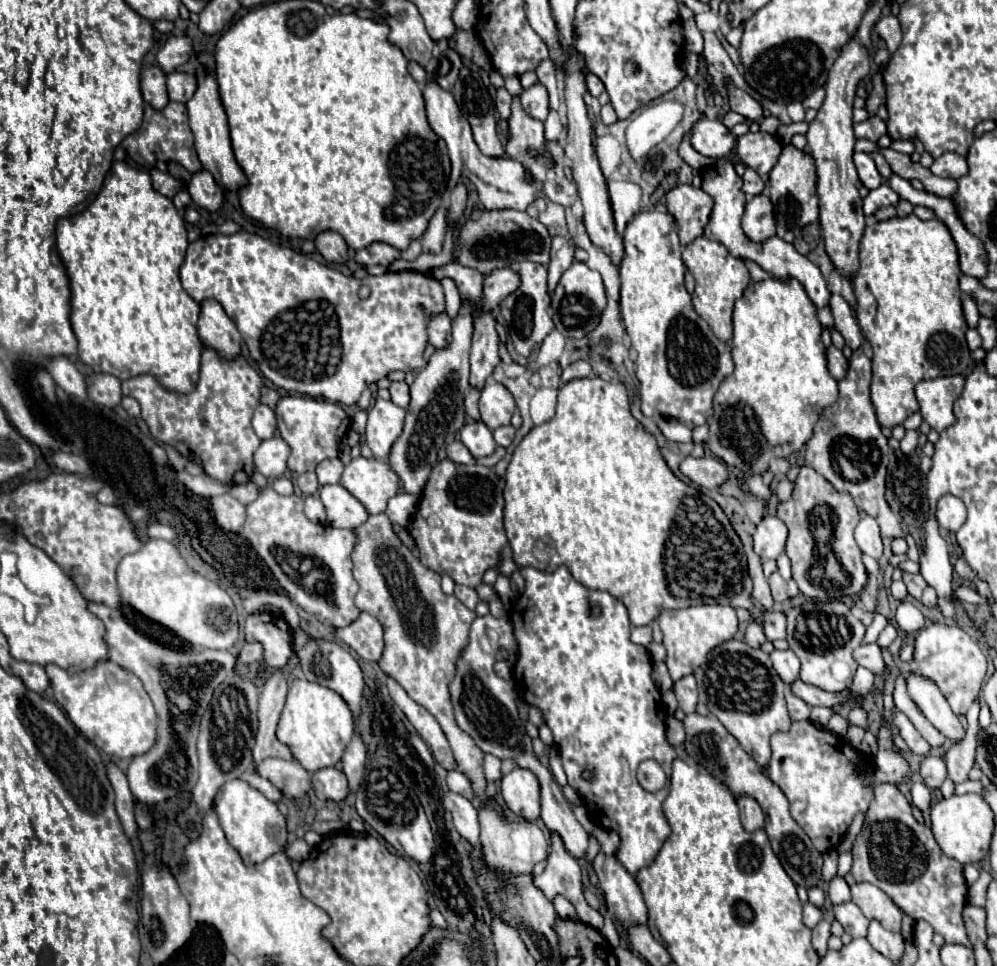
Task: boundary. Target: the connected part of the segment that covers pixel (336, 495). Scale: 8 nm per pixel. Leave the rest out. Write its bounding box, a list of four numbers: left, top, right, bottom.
[320,484,366,528]

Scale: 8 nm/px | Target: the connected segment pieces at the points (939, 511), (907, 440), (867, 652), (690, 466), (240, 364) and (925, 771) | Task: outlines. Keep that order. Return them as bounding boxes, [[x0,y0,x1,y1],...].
[[936,494,966,532],[900,430,918,454],[854,644,886,678],[680,454,728,490],[122,346,262,486],[920,756,948,790]]

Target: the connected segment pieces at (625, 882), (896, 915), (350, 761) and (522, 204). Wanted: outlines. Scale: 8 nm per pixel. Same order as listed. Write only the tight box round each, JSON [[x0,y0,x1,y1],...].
[[592,852,648,930],[852,884,902,932],[342,732,366,792],[422,76,546,210]]

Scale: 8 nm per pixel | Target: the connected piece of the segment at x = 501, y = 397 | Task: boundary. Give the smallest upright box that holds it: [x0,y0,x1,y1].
[480,382,516,430]

